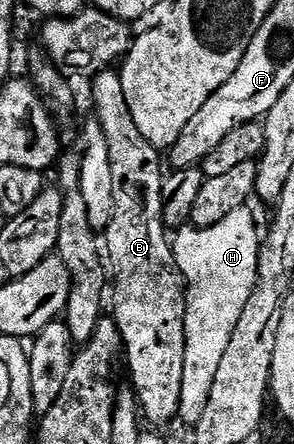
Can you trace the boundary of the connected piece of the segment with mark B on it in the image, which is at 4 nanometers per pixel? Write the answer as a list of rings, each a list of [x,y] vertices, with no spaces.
[[[111,68],[108,70],[101,70],[99,74],[93,75],[92,82],[94,82],[94,87],[91,88],[90,94],[94,97],[94,110],[92,110],[93,117],[97,118],[98,123],[100,124],[100,128],[104,132],[104,140],[108,142],[108,156],[112,159],[112,196],[116,196],[116,212],[112,212],[112,224],[108,227],[107,230],[104,231],[104,254],[108,259],[108,274],[112,279],[112,298],[114,294],[114,311],[112,311],[112,317],[114,322],[118,325],[120,336],[122,337],[122,345],[124,347],[124,362],[130,365],[130,378],[134,383],[132,383],[132,389],[135,394],[138,395],[138,405],[140,407],[141,413],[144,415],[145,421],[146,418],[150,422],[155,422],[155,427],[162,428],[160,426],[164,425],[165,422],[175,421],[178,418],[178,409],[180,408],[180,394],[181,389],[184,388],[184,352],[186,351],[186,307],[188,305],[188,287],[183,279],[182,273],[180,272],[180,268],[176,264],[176,260],[174,259],[174,248],[171,242],[171,239],[168,237],[168,231],[166,229],[166,225],[162,223],[162,184],[164,181],[164,169],[162,170],[162,162],[164,166],[164,158],[160,155],[159,147],[152,145],[148,140],[144,140],[144,136],[140,136],[140,128],[136,128],[136,120],[132,120],[132,108],[128,108],[128,100],[124,96],[124,84],[122,83],[121,73],[117,69]]]

